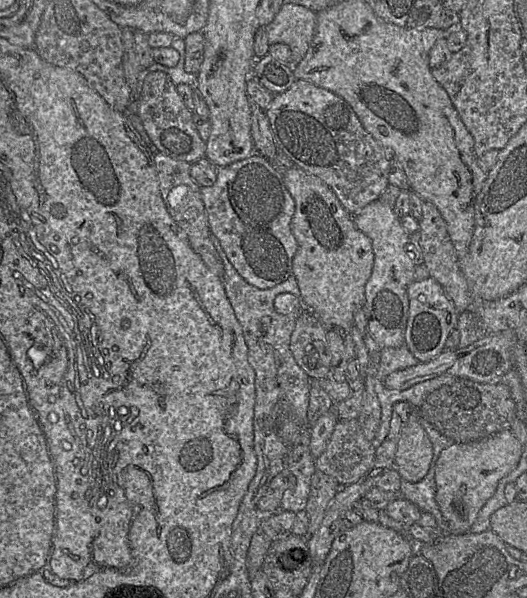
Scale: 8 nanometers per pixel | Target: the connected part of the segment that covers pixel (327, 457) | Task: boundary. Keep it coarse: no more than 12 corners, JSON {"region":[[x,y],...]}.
{"region":[[357,418],[338,420],[315,467],[343,487],[373,464]]}

